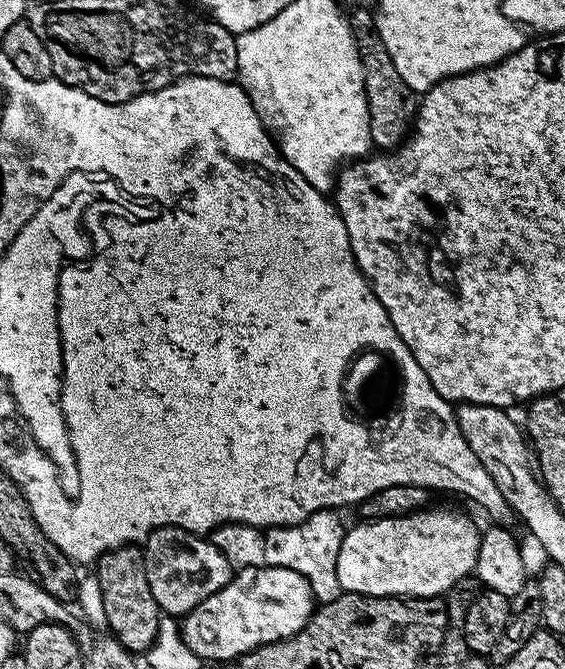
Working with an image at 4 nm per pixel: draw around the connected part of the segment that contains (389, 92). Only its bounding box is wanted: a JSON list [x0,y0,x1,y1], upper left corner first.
[348,8,418,150]

